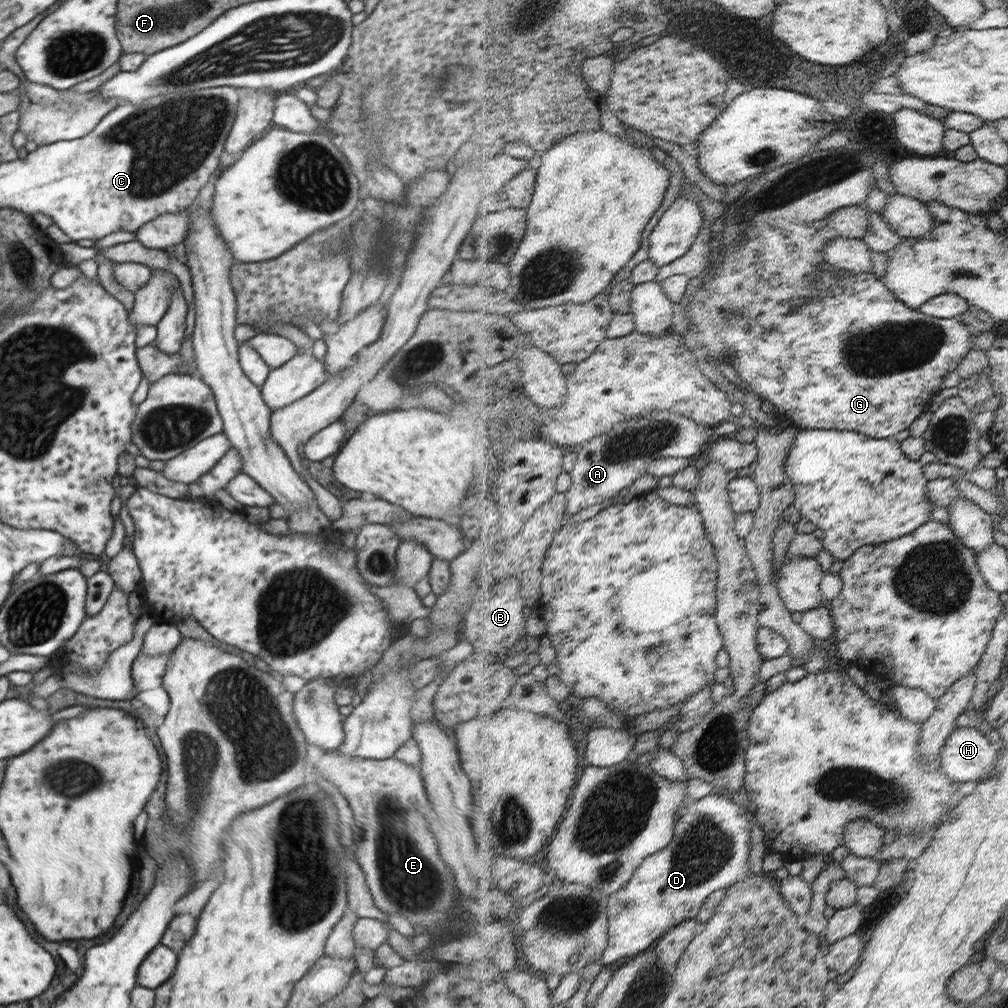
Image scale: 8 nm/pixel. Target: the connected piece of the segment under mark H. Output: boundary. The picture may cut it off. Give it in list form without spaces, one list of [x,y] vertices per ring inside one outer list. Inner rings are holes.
[[[957,727],[946,740],[946,744],[940,752],[940,768],[942,773],[950,775],[954,782],[974,781],[982,782],[992,776],[992,770],[996,766],[1000,741],[992,743],[985,732],[976,727]]]

